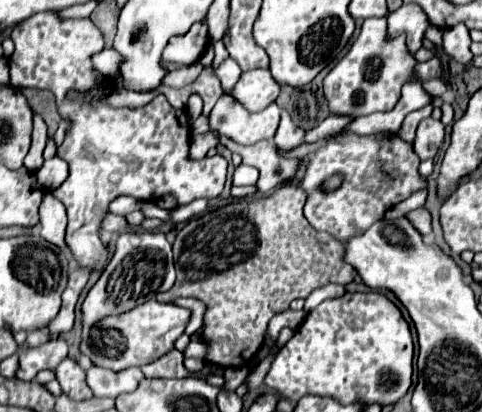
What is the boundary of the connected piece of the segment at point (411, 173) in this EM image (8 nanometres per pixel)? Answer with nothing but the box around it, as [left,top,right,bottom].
[302,129,426,241]

